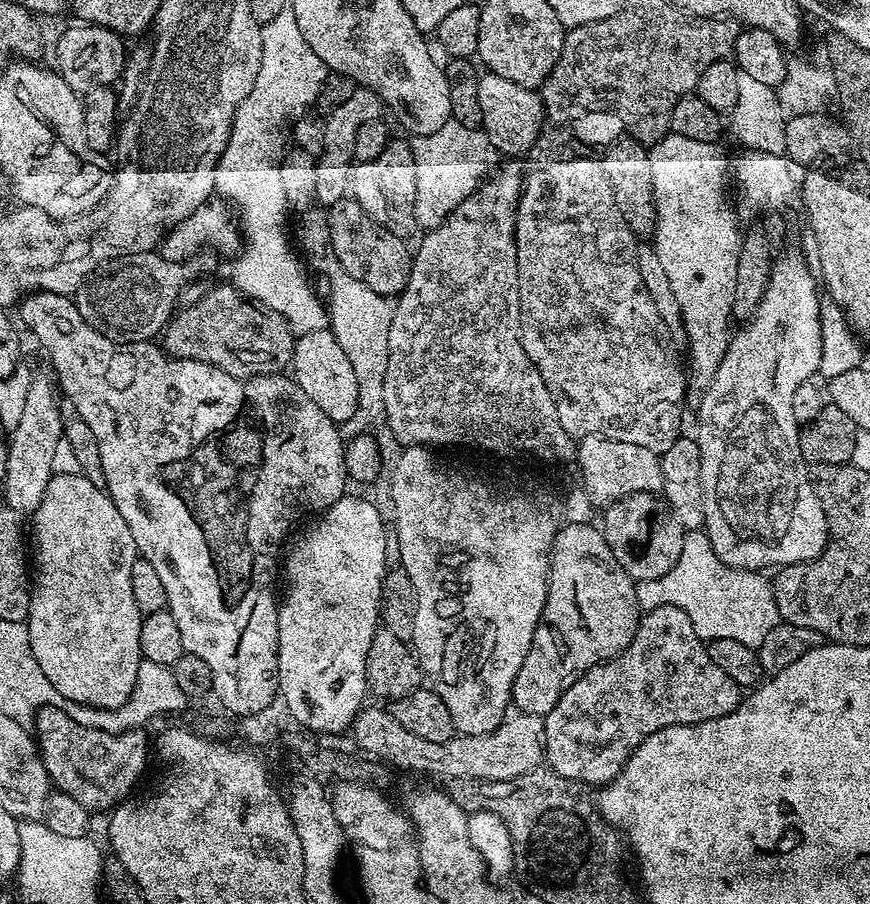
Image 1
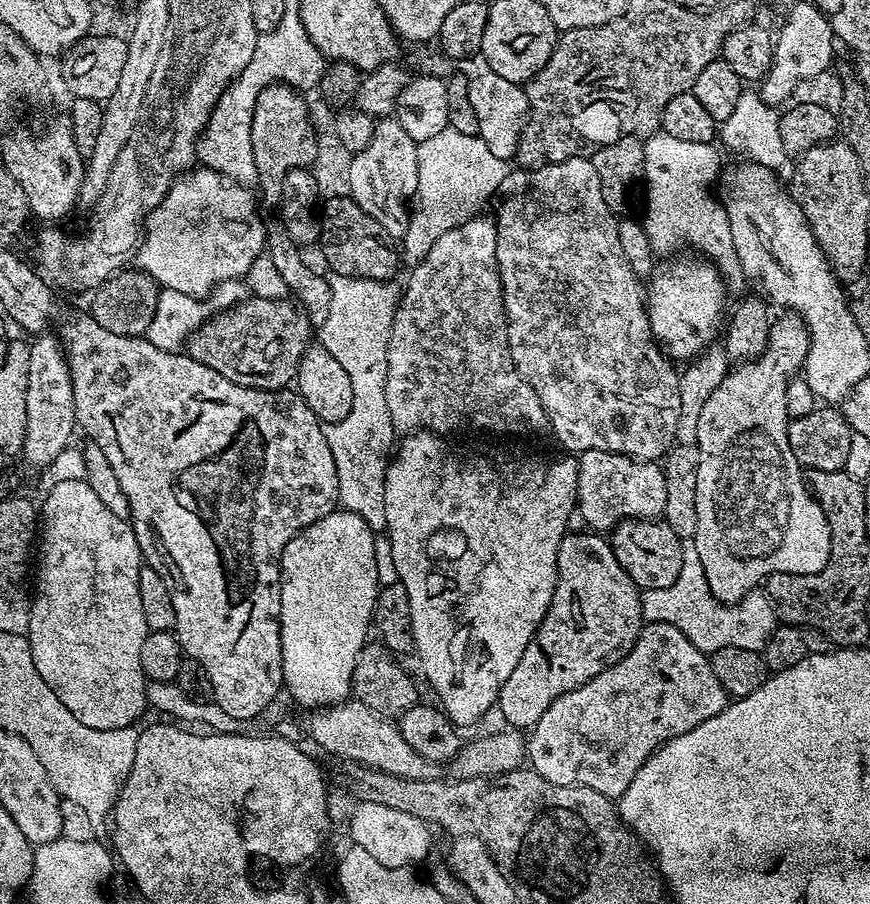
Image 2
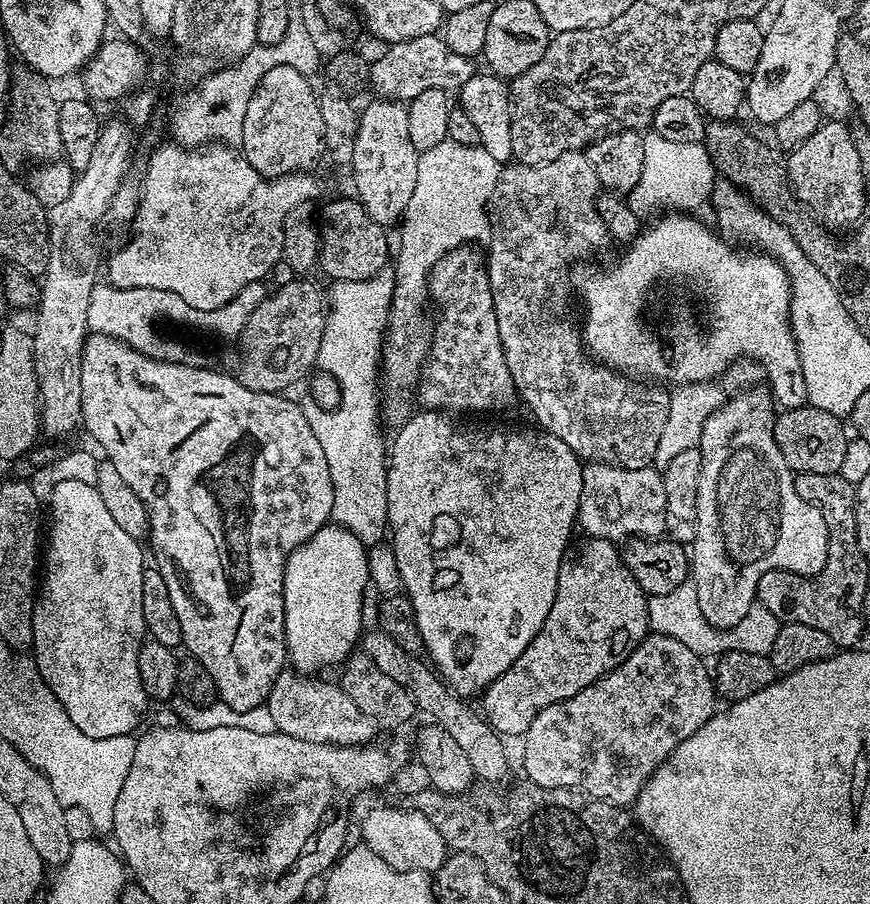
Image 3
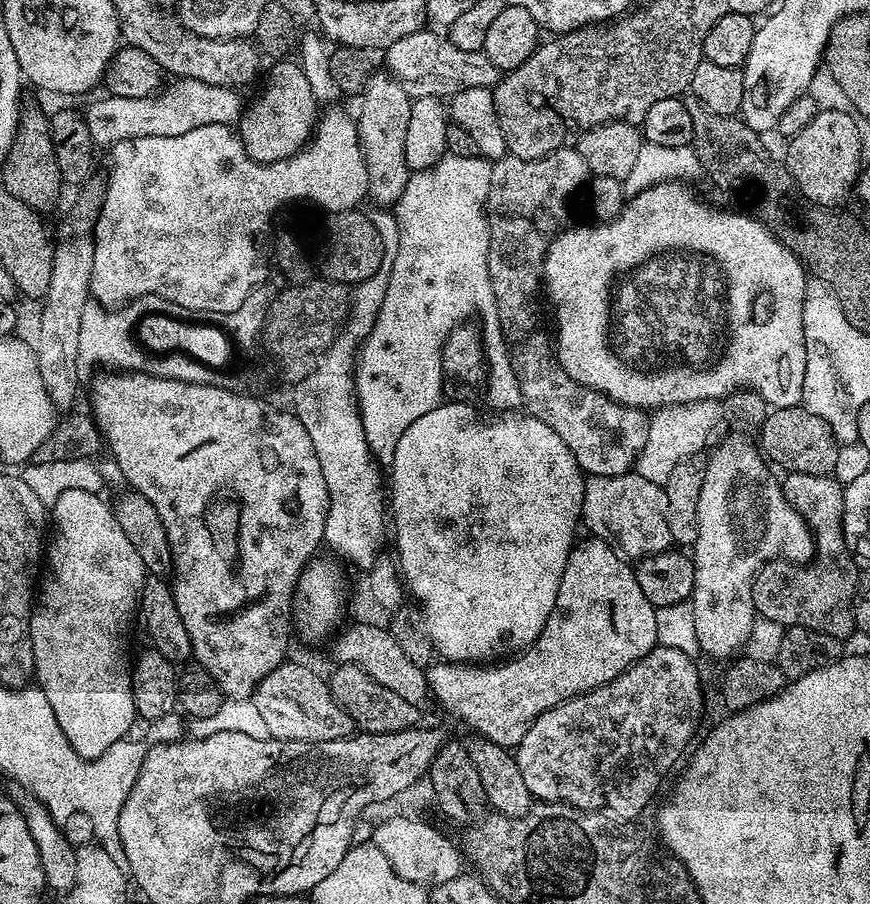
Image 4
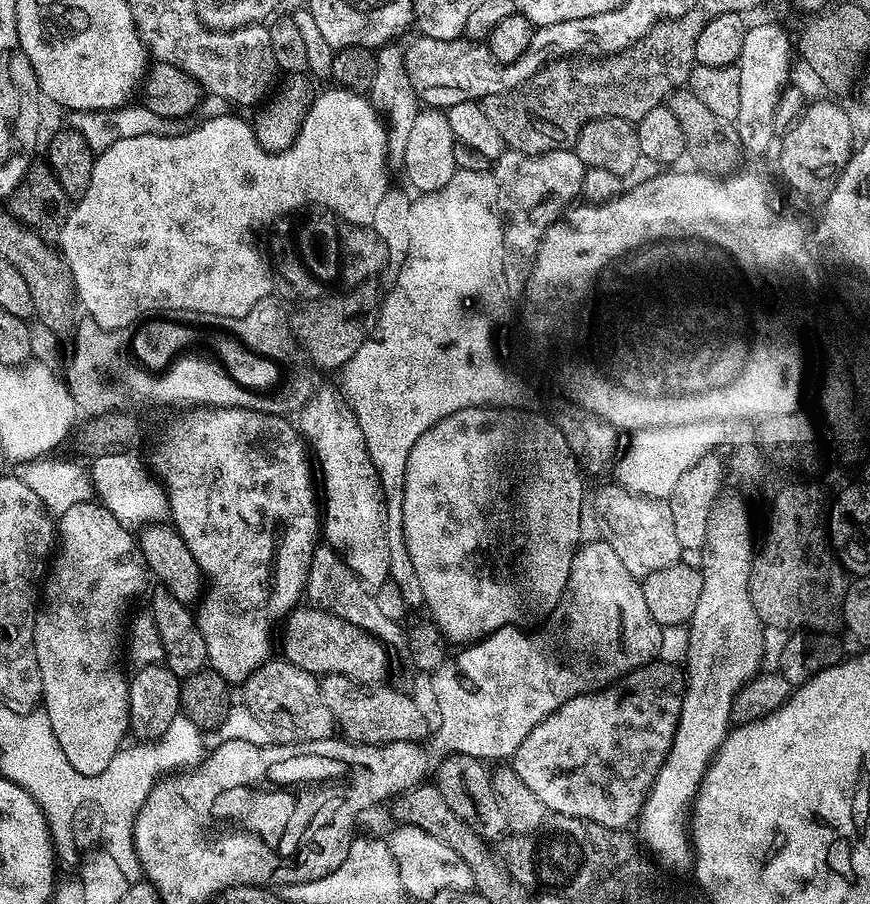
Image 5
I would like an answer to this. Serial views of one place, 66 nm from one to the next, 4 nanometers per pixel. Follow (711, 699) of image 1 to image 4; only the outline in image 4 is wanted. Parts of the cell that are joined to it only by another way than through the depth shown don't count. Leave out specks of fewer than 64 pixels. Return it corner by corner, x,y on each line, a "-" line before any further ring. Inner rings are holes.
657,646
609,684
543,712
514,749
529,794
540,802
569,804
582,810
603,812
621,822
635,821
635,816
655,798
664,775
676,763
681,763
693,743
692,735
704,708
704,688
700,685
696,663
693,657
682,654
682,650

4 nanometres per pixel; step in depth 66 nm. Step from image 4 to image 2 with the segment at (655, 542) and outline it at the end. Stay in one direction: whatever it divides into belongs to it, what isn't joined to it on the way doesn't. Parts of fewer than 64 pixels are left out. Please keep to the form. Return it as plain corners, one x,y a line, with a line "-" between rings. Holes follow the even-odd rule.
586,450
578,456
578,490
576,491
578,516
585,520
589,529
604,534
621,524
623,520
651,520
663,517
666,506
666,478
663,467
651,460
636,460
606,450

